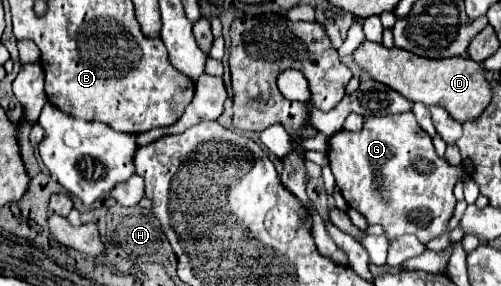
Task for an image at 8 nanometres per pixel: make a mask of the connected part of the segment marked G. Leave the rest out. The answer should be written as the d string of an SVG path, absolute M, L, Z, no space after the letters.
M413 112L381 118L369 116L359 132L339 130L329 138L327 158L335 176L335 184L349 208L355 208L359 214L363 214L369 224L383 226L389 240L395 240L403 234L413 234L421 244L429 244L447 230L457 202L453 188L457 182L465 180L465 172L461 166L453 166L445 158L437 156L431 136L417 124Z

